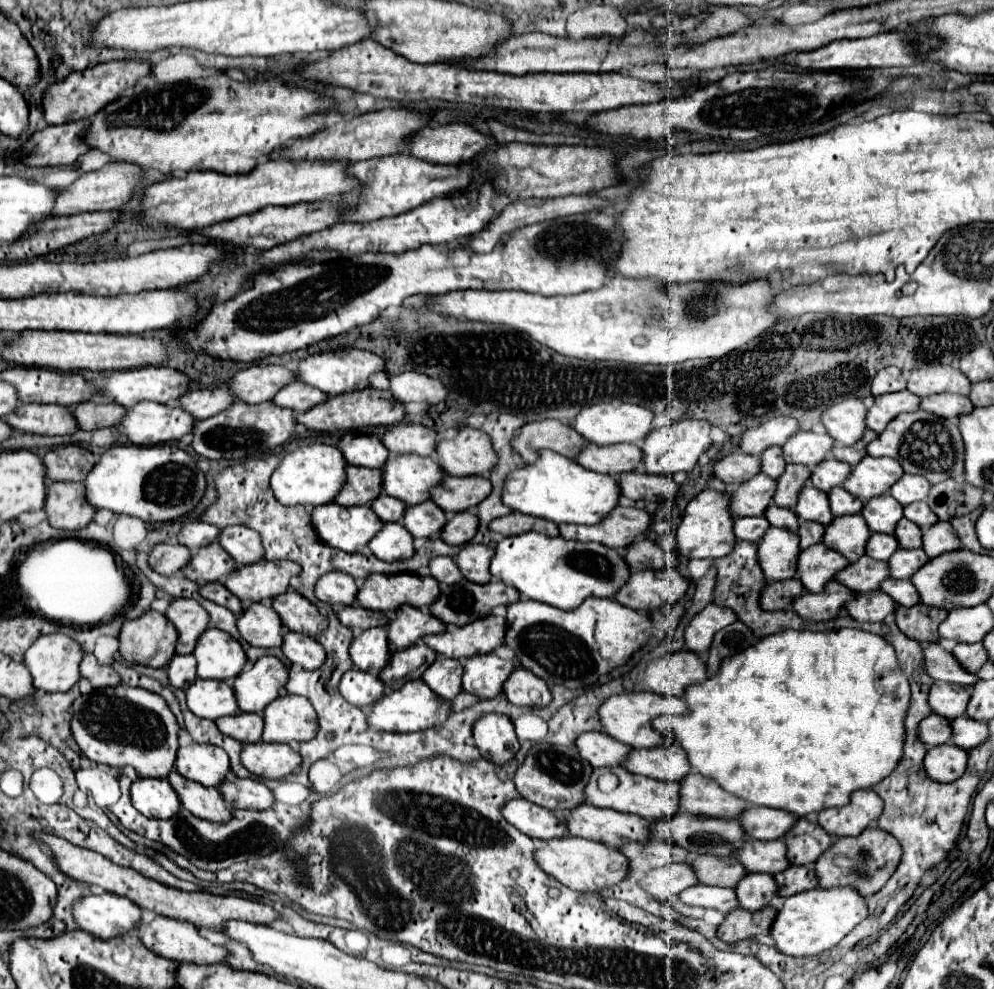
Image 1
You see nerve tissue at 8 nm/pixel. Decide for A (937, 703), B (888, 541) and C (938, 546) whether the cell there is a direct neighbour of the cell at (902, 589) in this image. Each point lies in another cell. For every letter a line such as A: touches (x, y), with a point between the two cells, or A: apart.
A: apart
B: apart
C: apart

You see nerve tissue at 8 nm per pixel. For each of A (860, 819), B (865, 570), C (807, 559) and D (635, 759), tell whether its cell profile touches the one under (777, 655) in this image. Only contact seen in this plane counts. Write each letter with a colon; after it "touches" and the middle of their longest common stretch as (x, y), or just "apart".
A: touches (845, 804)
B: apart
C: apart
D: touches (686, 753)

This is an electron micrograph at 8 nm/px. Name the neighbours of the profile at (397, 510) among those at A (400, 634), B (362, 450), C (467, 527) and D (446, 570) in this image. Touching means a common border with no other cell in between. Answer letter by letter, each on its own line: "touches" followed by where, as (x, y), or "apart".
A: apart
B: apart
C: apart
D: apart

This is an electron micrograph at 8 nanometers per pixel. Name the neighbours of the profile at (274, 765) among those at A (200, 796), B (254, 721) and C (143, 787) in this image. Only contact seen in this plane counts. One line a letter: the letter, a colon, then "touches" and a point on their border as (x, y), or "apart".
A: apart
B: touches (252, 742)
C: apart

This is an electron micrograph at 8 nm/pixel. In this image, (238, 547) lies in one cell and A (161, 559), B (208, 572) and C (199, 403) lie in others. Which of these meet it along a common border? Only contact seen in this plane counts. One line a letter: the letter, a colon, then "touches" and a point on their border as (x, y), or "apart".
A: apart
B: touches (228, 553)
C: apart

